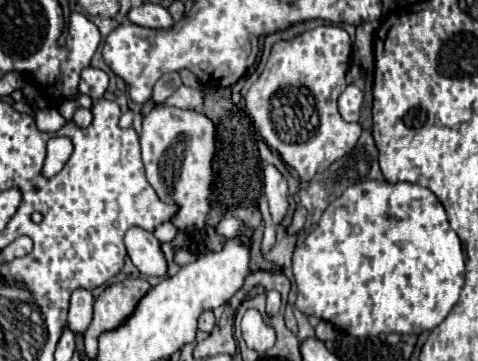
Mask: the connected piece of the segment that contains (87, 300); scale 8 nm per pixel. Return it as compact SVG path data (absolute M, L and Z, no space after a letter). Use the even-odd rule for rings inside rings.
M76 288L70 298L68 310L68 326L72 332L84 332L92 320L92 304L94 296L86 288Z

